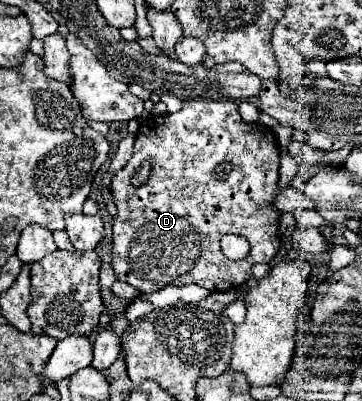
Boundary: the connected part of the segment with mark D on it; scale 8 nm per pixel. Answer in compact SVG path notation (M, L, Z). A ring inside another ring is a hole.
M186 99L178 113L164 113L146 119L136 133L132 159L112 179L114 203L118 207L112 249L112 269L116 277L130 283L140 293L152 293L164 285L184 283L196 283L212 291L232 291L242 287L252 277L252 265L270 263L280 249L280 239L276 237L280 213L270 205L278 189L278 169L280 153L274 133L262 123L242 121L236 101ZM148 157L154 159L152 175L146 185L134 187L130 179ZM224 161L232 163L232 171L224 179L218 179L216 167ZM228 233L242 235L250 243L248 257L230 261L222 253L220 239Z

